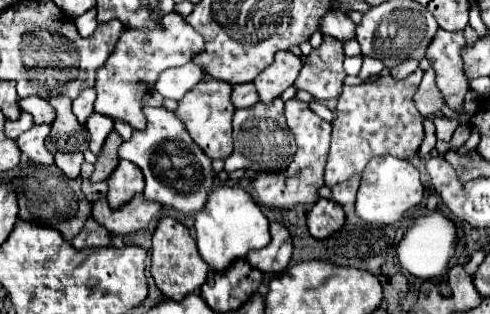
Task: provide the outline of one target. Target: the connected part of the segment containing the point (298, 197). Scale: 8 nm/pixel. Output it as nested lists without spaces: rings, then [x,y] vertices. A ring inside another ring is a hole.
[[[289,99],[285,101],[285,117],[287,127],[293,131],[297,141],[297,153],[287,169],[279,173],[255,173],[251,183],[257,193],[257,201],[267,207],[275,209],[293,209],[295,205],[313,205],[319,199],[319,189],[325,185],[323,173],[325,173],[325,161],[329,153],[329,135],[331,125],[325,123],[321,117],[317,117],[307,103]]]

